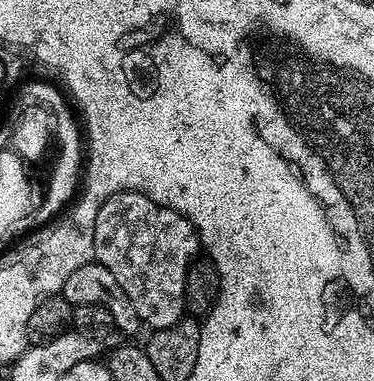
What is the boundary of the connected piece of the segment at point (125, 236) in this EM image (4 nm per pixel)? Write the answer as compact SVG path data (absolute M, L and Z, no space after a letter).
M118 191L116 195L106 196L97 213L93 236L94 258L105 265L113 277L117 277L117 285L121 285L125 297L129 297L133 309L146 326L148 323L148 328L168 327L184 318L187 268L200 251L199 234L184 215L165 205L157 205L157 201L145 197L139 191Z

